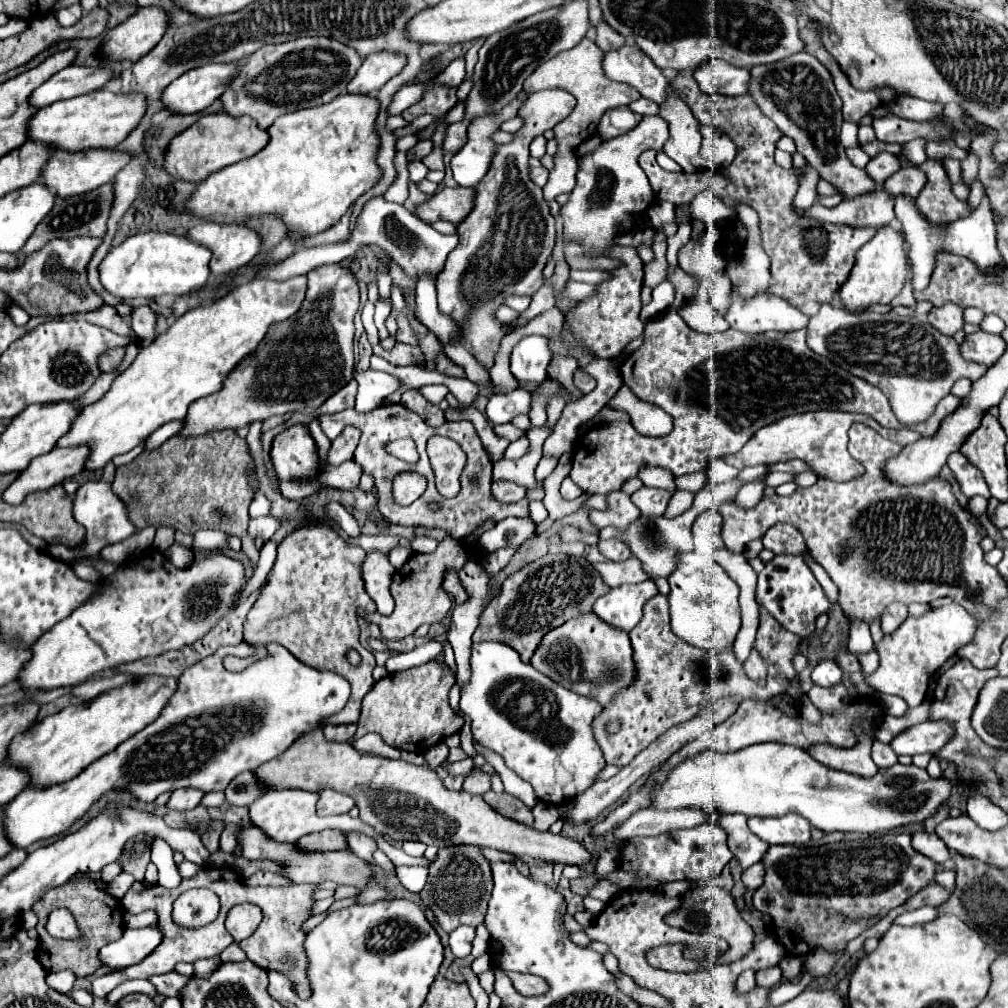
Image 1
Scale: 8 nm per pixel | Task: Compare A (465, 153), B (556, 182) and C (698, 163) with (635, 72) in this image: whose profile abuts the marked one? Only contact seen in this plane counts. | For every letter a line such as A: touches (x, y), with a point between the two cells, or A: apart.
A: apart
B: touches (617, 80)
C: touches (665, 93)

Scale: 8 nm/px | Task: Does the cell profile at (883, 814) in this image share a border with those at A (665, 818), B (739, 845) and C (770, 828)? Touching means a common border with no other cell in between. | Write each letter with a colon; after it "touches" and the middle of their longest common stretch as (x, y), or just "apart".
A: touches (684, 807)
B: touches (738, 812)
C: touches (784, 815)

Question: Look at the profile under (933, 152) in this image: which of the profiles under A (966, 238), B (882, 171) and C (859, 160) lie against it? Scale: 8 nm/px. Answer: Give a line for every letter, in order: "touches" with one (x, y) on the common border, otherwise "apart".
A: apart
B: apart
C: apart

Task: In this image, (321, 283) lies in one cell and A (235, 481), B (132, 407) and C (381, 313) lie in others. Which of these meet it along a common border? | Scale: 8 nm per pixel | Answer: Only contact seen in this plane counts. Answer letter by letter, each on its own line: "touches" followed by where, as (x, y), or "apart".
A: touches (205, 434)
B: touches (252, 352)
C: apart

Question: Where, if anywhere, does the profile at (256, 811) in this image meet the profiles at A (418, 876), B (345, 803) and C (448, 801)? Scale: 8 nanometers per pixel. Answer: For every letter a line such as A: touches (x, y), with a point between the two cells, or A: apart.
A: touches (412, 864)
B: touches (328, 815)
C: touches (294, 788)

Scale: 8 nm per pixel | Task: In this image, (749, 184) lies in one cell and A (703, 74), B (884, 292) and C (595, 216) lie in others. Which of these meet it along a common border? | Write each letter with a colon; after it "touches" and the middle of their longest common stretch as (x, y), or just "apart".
A: touches (715, 94)
B: touches (854, 264)
C: touches (644, 171)

